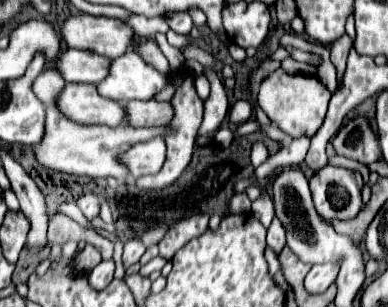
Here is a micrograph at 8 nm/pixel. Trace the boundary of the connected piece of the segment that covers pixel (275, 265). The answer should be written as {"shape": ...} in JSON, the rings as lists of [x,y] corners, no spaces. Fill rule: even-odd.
{"shape":[[[266,249],[266,261],[268,261],[268,265],[270,265],[270,273],[272,273],[272,277],[276,279],[276,283],[286,289],[286,281],[284,281],[282,273],[280,273],[280,263],[278,263],[278,259],[274,257],[274,253],[268,251],[268,249]]]}

